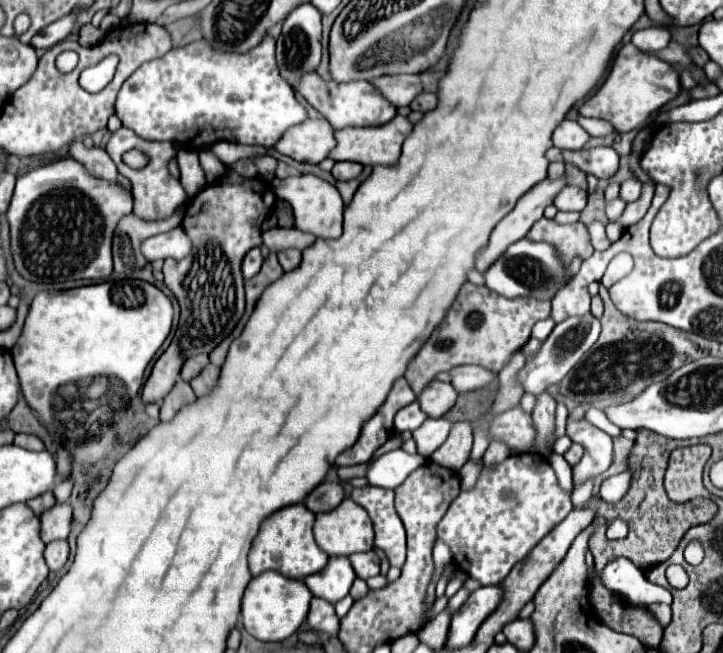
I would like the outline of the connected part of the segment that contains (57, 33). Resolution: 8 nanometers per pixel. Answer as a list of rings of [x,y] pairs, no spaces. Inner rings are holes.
[[[69,14],[69,16],[61,18],[61,20],[57,20],[57,22],[49,24],[47,28],[39,30],[39,32],[31,38],[31,46],[33,46],[33,48],[51,48],[55,46],[57,42],[65,40],[65,38],[71,34],[73,24],[75,24],[75,14]]]

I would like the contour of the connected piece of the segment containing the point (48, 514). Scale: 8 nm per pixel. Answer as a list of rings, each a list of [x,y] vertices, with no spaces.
[[[55,504],[53,508],[45,510],[45,514],[39,516],[41,520],[41,540],[53,542],[53,540],[65,540],[71,530],[71,506]]]

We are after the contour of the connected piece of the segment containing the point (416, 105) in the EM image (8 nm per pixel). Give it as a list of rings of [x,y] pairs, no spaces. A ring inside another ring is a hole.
[[[429,92],[417,94],[417,98],[413,98],[413,102],[409,104],[409,108],[415,110],[415,112],[429,112],[435,106],[437,106],[437,96],[435,94],[429,94]]]

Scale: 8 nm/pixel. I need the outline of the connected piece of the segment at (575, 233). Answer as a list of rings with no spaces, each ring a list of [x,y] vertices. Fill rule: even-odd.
[[[541,218],[527,234],[529,240],[541,240],[541,242],[549,242],[559,250],[561,260],[569,266],[573,256],[581,256],[581,258],[589,258],[593,254],[593,246],[589,240],[589,232],[581,222],[569,224],[569,226],[561,226],[553,220]]]

